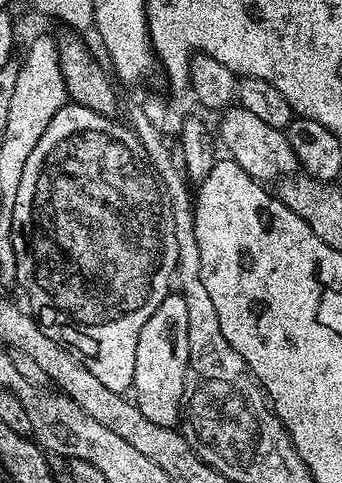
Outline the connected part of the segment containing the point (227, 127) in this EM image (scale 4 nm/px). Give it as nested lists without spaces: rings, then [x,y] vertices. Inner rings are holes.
[[[232,105],[218,116],[219,131],[217,127],[217,139],[226,154],[249,177],[260,181],[278,181],[288,175],[294,175],[300,170],[297,157],[289,145],[286,134],[280,128],[273,125],[265,125],[265,121],[260,121],[254,113],[249,113],[249,109],[238,105]]]

